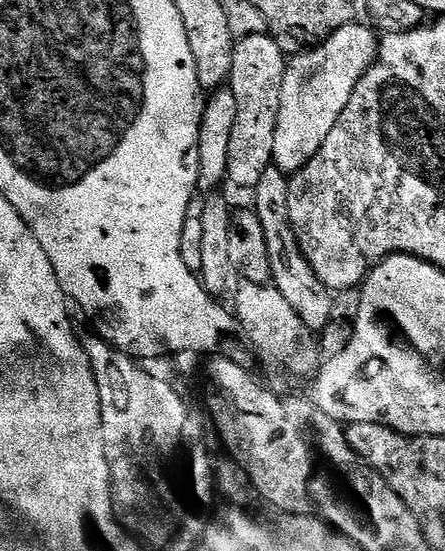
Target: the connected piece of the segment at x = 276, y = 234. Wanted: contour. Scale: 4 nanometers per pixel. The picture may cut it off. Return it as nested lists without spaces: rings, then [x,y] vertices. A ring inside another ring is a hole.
[[[269,165],[259,179],[259,184],[252,187],[251,194],[257,199],[251,202],[252,209],[257,211],[259,224],[263,224],[263,236],[267,236],[267,257],[271,259],[271,282],[279,292],[283,292],[287,304],[299,312],[299,320],[307,324],[315,332],[321,331],[330,318],[334,317],[334,295],[319,280],[315,274],[315,268],[303,256],[299,248],[299,240],[293,231],[291,224],[291,212],[289,211],[289,179],[290,175],[282,172],[278,166]]]

